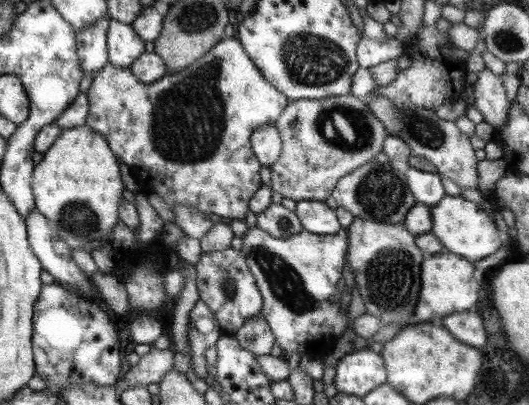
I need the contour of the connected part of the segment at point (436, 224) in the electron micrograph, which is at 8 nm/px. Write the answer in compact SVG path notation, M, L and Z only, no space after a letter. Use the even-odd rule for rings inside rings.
M444 195L435 206L431 206L429 209L430 233L449 253L468 259L469 262L479 262L480 259L487 258L501 249L501 241L499 241L497 229L493 225L493 219L489 218L476 204L470 203L460 196Z

